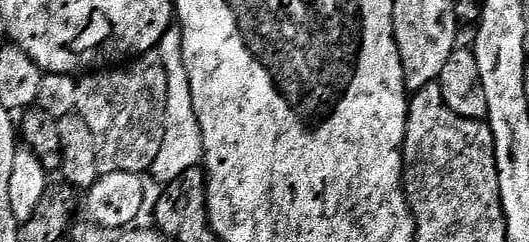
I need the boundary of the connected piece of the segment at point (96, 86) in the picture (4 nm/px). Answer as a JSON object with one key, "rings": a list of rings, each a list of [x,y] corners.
{"rings":[[[156,50],[135,57],[123,66],[79,77],[76,112],[94,134],[96,166],[101,173],[144,174],[151,169],[164,137],[166,90],[166,66],[162,66],[162,58]]]}

